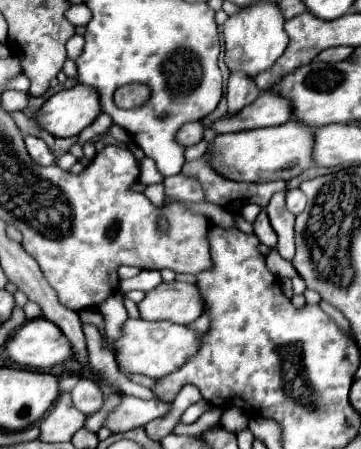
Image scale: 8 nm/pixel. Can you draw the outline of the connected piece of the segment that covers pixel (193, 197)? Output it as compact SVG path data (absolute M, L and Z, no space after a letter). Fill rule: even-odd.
M172 175L172 177L164 179L164 193L170 201L198 203L204 199L204 193L202 193L198 181L184 177L184 175Z

